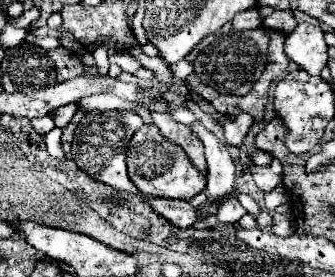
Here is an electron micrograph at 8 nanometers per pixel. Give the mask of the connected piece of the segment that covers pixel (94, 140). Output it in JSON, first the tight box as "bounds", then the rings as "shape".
{"bounds":[73,111,143,191],"shape":[[[103,111],[103,113],[85,113],[85,117],[79,121],[73,137],[73,157],[75,163],[87,171],[91,179],[99,179],[101,183],[119,189],[119,191],[137,191],[133,187],[131,179],[127,177],[125,167],[125,147],[133,133],[143,125],[141,115],[135,111]]]}

